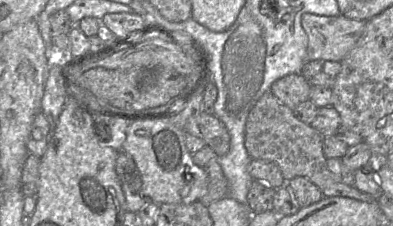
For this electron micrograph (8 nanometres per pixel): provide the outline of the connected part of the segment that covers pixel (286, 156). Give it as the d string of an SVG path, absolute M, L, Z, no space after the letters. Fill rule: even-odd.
M269 93L264 94L249 112L245 126L245 147L252 160L274 162L286 182L304 177L315 184L324 197L343 197L373 202L376 197L360 192L356 187L337 181L327 167L323 152L324 137L310 125L300 121L293 111Z

